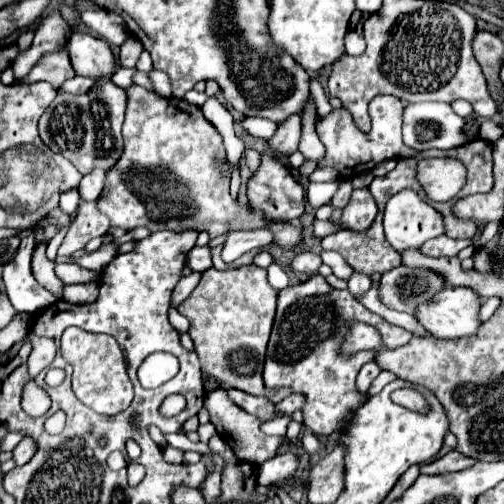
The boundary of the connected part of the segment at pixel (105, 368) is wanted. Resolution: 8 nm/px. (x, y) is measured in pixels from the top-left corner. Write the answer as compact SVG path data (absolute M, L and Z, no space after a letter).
M67 328L61 338L61 356L73 366L73 392L99 414L119 414L133 400L133 386L125 372L125 360L117 340L109 334L89 334L81 328Z

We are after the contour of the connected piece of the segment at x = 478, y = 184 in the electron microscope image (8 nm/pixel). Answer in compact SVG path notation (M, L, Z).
M473 140L459 148L459 160L467 164L467 184L459 198L469 194L485 194L493 190L493 144L487 140Z

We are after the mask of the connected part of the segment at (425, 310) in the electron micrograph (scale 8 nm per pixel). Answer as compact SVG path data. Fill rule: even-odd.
M443 288L433 298L417 304L415 318L435 338L461 338L477 332L479 328L479 296L469 288Z

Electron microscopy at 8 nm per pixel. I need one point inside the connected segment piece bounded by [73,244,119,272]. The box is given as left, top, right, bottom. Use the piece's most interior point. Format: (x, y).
(97, 260)

